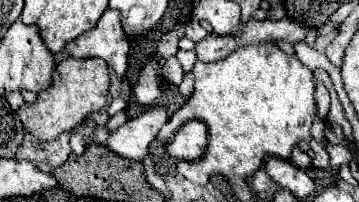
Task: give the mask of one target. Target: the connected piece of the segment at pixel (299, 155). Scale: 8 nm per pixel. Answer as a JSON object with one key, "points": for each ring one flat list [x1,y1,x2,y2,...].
{"points":[[296,146,296,148,294,148,294,152,292,152,290,160,292,160,298,168,302,168,302,170,306,170,306,168,312,164,312,158,310,158,310,156,300,148,300,146]]}

